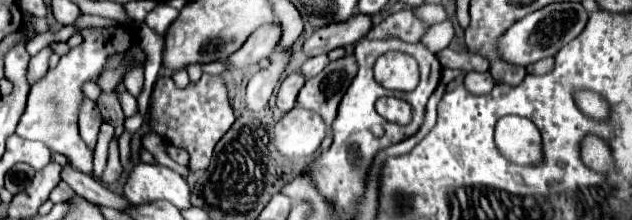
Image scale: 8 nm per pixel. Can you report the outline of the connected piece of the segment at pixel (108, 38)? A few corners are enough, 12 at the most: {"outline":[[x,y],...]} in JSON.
{"outline":[[85,28],[84,42],[30,88],[16,126],[80,172],[92,150],[78,134],[80,86],[132,36]]}

